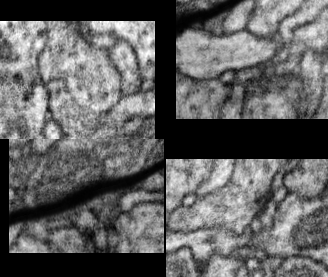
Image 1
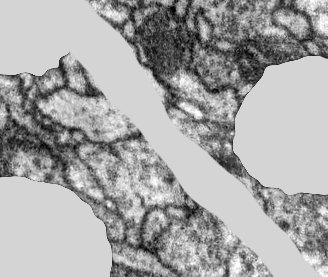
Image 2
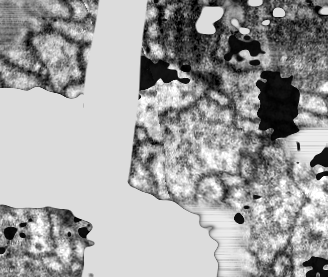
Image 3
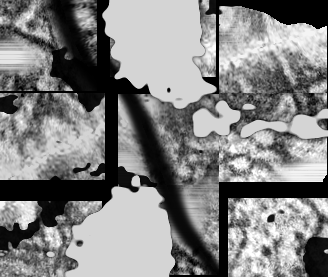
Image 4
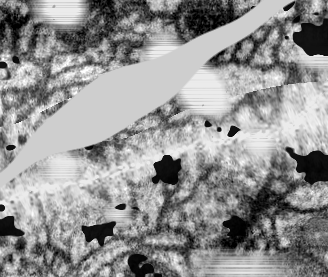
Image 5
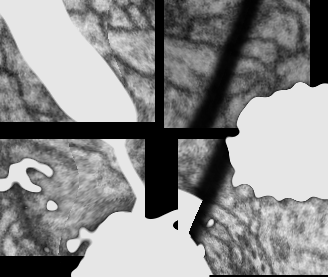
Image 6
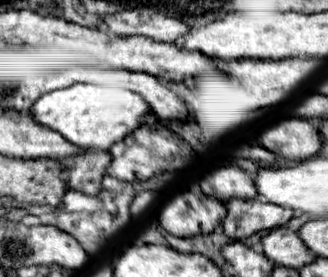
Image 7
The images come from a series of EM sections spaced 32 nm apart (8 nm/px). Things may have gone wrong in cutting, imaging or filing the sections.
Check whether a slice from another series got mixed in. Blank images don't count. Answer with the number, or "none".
7

